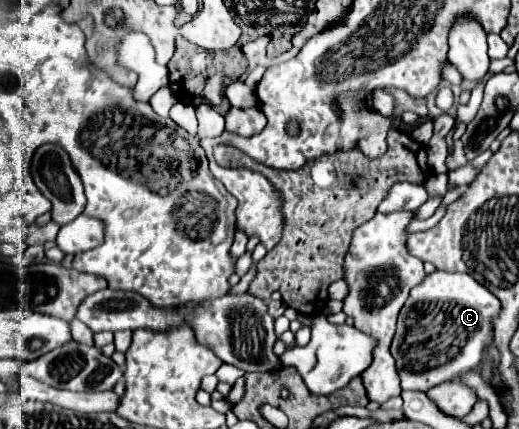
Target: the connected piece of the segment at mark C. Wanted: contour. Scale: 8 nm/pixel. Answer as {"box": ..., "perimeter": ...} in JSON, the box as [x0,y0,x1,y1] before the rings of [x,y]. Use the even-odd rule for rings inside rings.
{"box":[391,270,499,390],"perimeter":[[[435,270],[415,286],[399,312],[391,342],[403,390],[423,390],[451,380],[479,364],[483,348],[493,342],[491,318],[499,314],[499,300],[469,274]]]}

